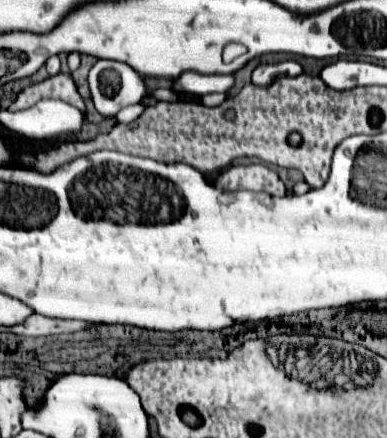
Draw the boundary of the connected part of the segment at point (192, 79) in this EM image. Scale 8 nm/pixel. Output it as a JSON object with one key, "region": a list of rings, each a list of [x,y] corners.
{"region":[[[182,73],[174,83],[176,93],[188,95],[206,95],[206,93],[228,93],[234,85],[234,75],[200,75],[200,73]]]}

